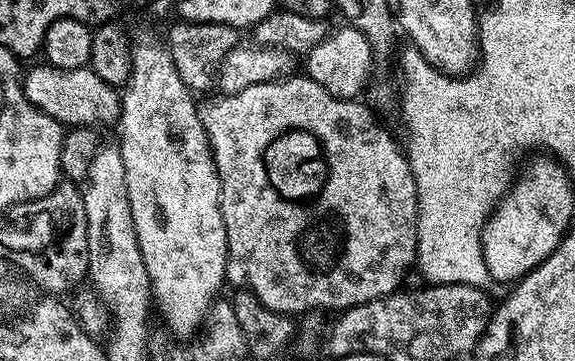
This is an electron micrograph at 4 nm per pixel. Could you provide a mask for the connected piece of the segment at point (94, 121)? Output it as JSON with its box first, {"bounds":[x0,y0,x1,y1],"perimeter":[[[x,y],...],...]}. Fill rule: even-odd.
{"bounds":[22,65,122,127],"perimeter":[[[49,65],[34,67],[25,72],[22,88],[34,105],[48,117],[70,127],[94,127],[110,123],[122,114],[122,100],[115,88],[106,84],[89,66],[80,69],[56,69]]]}

